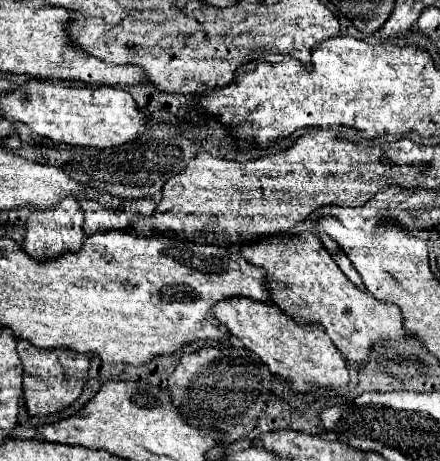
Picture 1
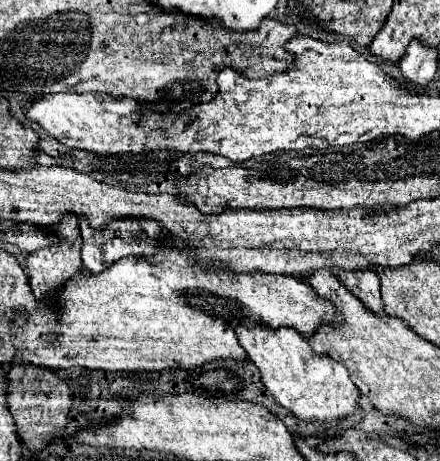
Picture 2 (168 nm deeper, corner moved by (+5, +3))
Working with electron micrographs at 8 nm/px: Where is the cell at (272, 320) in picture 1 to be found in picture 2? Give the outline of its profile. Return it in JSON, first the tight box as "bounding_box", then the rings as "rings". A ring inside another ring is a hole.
{"bounding_box":[237,327,361,421],"rings":[[[237,327],[239,345],[247,351],[249,359],[261,371],[263,385],[285,409],[293,411],[295,417],[303,421],[343,421],[361,409],[359,391],[349,379],[349,371],[325,355],[313,353],[309,343],[291,327],[281,327],[277,331],[269,327]]]}

